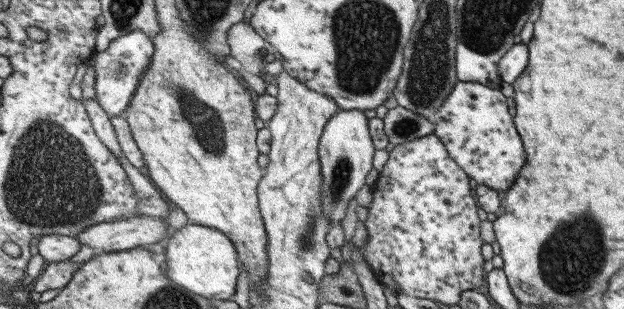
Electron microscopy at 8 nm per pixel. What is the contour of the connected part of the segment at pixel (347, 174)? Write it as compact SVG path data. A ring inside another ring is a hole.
M358 110L338 111L325 125L324 132L319 140L318 155L321 163L321 176L324 177L324 183L321 187L322 214L326 220L338 223L346 217L346 207L356 197L356 193L366 185L366 175L372 169L372 157L374 157L374 145L372 137L368 133L368 119L364 113Z

